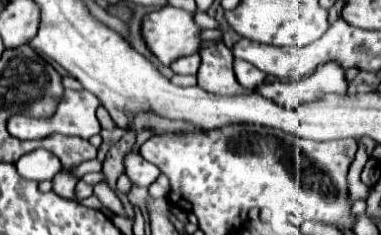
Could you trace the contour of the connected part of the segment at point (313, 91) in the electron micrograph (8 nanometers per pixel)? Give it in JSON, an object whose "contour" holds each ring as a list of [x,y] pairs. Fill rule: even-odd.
{"contour":[[[330,61],[330,65],[320,65],[318,71],[314,71],[312,75],[308,75],[304,79],[298,79],[296,83],[292,83],[292,81],[264,83],[258,87],[258,93],[262,93],[264,97],[268,97],[268,99],[272,99],[284,107],[298,107],[304,101],[314,101],[314,99],[322,97],[324,93],[346,93],[346,87],[348,87],[348,81],[346,81],[342,67],[334,65],[334,61]]]}

